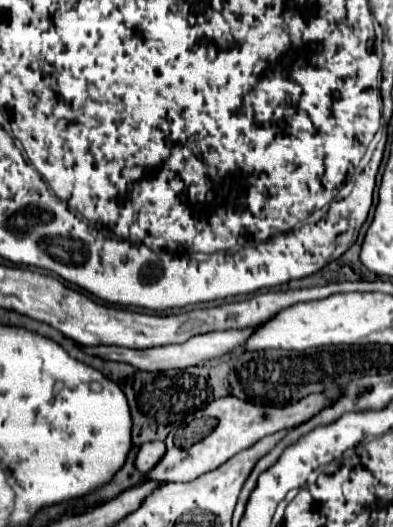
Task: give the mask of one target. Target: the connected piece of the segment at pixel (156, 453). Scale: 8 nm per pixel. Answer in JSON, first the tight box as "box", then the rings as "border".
{"box":[136,441,166,473],"border":[[[150,441],[150,443],[144,443],[138,451],[138,457],[136,457],[136,467],[142,471],[142,473],[148,473],[152,471],[158,461],[164,457],[166,453],[166,445],[162,441]]]}

